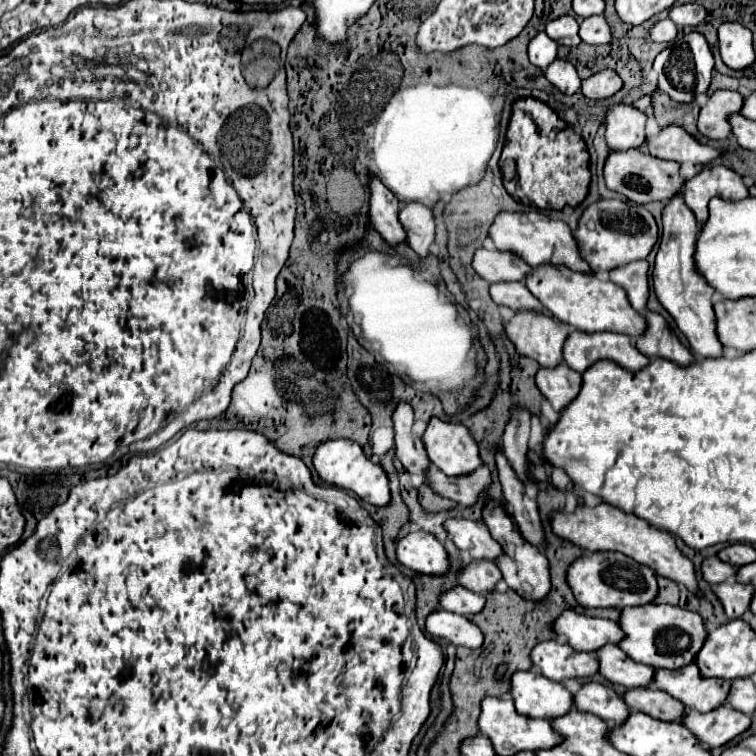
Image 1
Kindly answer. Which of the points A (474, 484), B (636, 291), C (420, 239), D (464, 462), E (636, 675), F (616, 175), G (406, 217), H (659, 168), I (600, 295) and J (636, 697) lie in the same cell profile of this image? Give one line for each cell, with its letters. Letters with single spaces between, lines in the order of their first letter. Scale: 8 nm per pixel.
A
B
C G
D
E
F H
I
J

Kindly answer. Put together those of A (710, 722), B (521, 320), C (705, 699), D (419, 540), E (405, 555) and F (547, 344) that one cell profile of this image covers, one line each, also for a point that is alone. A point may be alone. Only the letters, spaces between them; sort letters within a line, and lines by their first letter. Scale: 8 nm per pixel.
A
B F
C
D E

